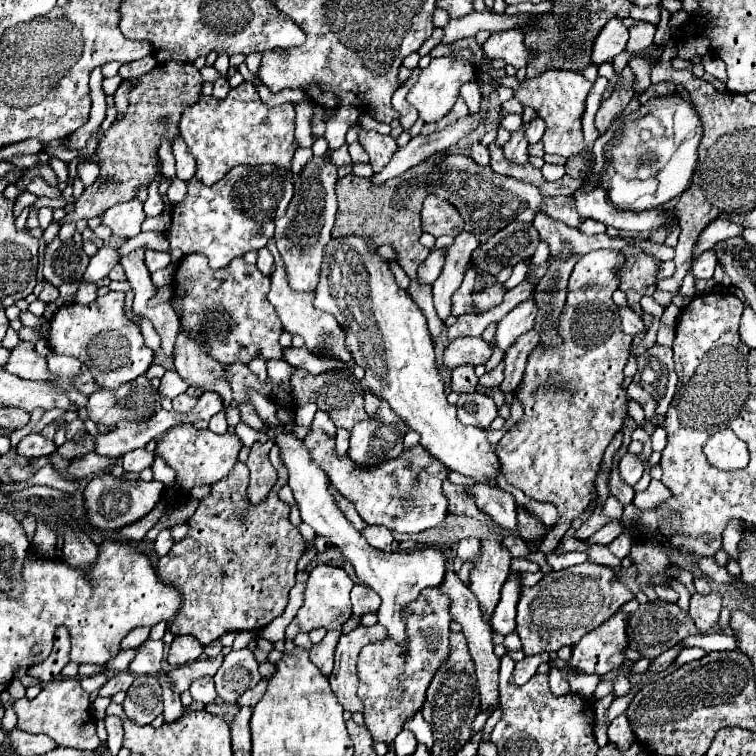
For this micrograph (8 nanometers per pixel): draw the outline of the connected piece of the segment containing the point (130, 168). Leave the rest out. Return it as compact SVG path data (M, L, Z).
M166 62L162 66L156 66L150 74L138 78L138 84L130 92L130 106L126 114L106 130L100 142L98 156L102 170L98 182L84 190L80 200L74 204L74 210L68 212L58 224L62 226L66 222L96 218L110 206L132 200L140 184L150 184L160 170L158 148L164 128L158 128L158 120L168 118L166 134L172 140L178 134L178 120L182 116L184 106L194 104L198 100L202 84L204 80L200 78L198 68L194 68L190 62Z

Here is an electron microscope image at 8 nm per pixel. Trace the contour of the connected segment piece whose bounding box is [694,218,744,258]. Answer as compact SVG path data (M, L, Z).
M714 218L704 230L702 230L702 236L700 236L700 244L696 244L694 248L694 258L698 254L702 254L704 250L712 250L712 246L716 242L722 242L726 238L732 238L732 236L742 236L740 232L744 232L744 228L734 222L734 220L728 220L728 218Z

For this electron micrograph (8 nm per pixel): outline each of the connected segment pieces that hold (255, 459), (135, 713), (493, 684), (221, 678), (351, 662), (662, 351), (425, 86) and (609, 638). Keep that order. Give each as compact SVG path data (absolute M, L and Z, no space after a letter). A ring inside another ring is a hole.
M274 440L254 442L254 446L250 448L250 456L246 460L246 466L250 470L250 484L248 484L246 496L250 504L262 502L262 498L266 498L266 494L272 490L272 486L278 480L278 474L268 458L268 452L274 444Z
M136 676L134 684L126 692L122 708L124 714L138 726L150 724L158 714L162 714L162 686L158 676Z
M448 570L446 578L442 580L442 584L438 586L442 588L442 592L452 600L450 604L450 616L462 624L462 632L468 640L468 648L470 648L470 656L472 662L476 666L476 678L478 678L478 690L480 690L480 710L494 710L494 704L498 704L498 668L500 668L500 660L494 654L494 644L492 644L492 628L488 622L482 620L482 612L478 608L478 600L476 596L470 592L470 588L456 576L456 572Z
M248 648L232 650L214 674L216 692L226 702L236 702L240 694L254 688L260 680L262 676L258 672L258 662Z
M358 626L350 634L342 634L334 652L334 670L330 674L330 684L334 694L338 696L340 704L348 712L362 712L362 700L358 698L358 654L362 646L370 642L380 642L380 638L386 638L386 628L376 626Z
M654 344L644 354L636 356L636 364L638 364L638 372L632 380L638 382L642 388L646 388L658 402L656 416L652 418L652 424L658 426L658 422L662 420L662 416L666 414L672 402L674 388L678 382L672 362L672 350L668 346Z
M432 58L430 66L422 70L420 80L408 92L408 102L418 110L424 122L438 122L448 114L448 110L458 100L458 88L464 82L472 82L476 78L476 68L464 60L450 60L450 58Z
M618 612L614 614L614 618L608 618L602 626L586 634L572 650L572 668L582 670L584 674L604 676L606 672L624 666L626 622L628 616L624 612Z

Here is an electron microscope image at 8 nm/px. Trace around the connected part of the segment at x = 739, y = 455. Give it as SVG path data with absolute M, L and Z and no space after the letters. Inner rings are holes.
M730 428L716 432L704 446L708 462L720 470L738 470L748 464L748 448Z

